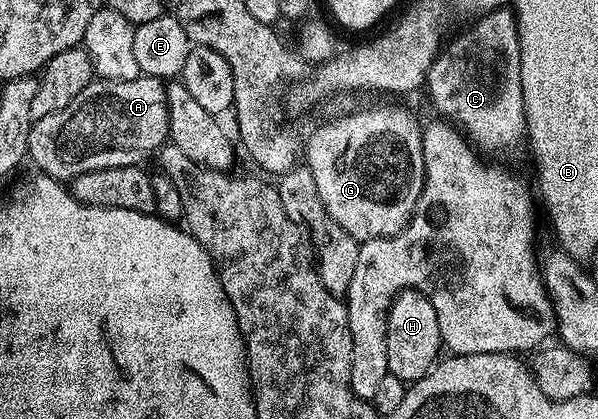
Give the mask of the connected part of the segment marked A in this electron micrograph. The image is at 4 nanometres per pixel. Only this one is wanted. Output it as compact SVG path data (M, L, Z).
M142 74L130 81L97 78L66 109L33 122L27 158L36 162L37 172L70 181L90 169L137 165L147 151L159 152L169 139L168 98L161 80Z

